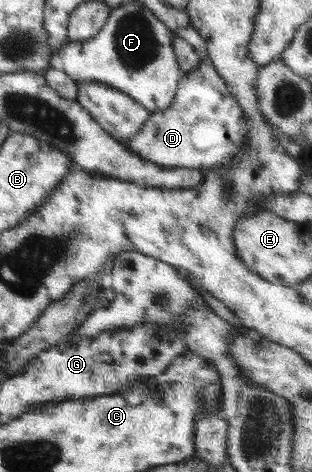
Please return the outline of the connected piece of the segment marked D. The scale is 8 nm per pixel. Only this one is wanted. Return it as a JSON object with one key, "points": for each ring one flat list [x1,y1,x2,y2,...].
{"points":[[202,58,200,66,182,75,168,108,150,118,136,135,122,141,124,148,142,160,150,160,170,168,218,168,230,166,232,158,240,154,248,140,248,123,244,109,228,91,224,79,218,75,209,60]]}

